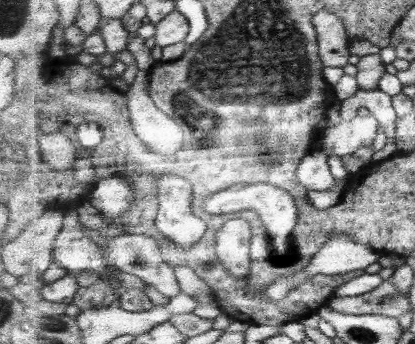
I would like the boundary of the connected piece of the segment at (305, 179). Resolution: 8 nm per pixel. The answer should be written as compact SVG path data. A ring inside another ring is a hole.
M322 149L307 156L298 171L299 181L310 190L332 190L338 186L338 179L332 172L330 156Z

